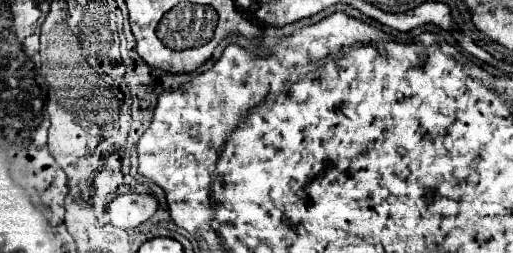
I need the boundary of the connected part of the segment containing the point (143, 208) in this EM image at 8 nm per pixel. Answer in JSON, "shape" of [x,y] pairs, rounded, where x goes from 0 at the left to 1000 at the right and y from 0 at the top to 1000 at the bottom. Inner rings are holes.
{"shape":[[[238,767],[211,814],[211,877],[226,901],[265,901],[285,877],[308,822],[292,767]]]}

